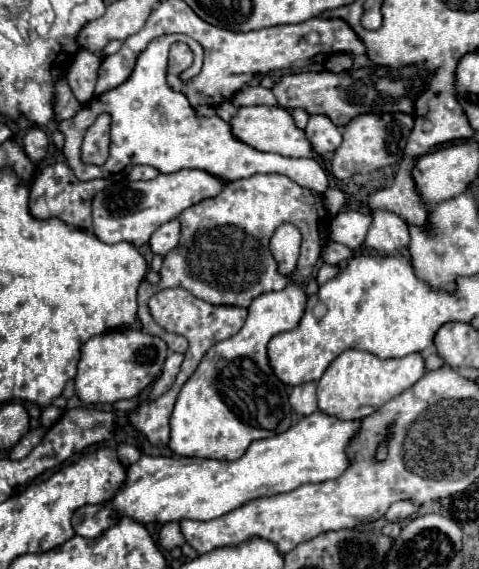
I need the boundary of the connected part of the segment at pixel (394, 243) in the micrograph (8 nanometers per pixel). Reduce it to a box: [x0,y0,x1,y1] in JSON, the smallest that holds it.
[363,210,409,254]

